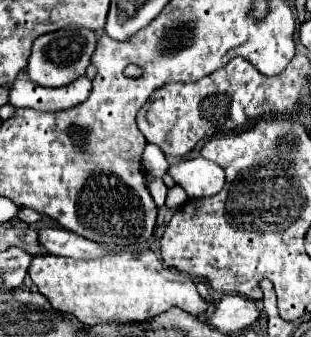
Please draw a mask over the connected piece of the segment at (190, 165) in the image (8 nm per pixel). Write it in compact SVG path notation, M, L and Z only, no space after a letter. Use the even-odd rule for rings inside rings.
M204 157L181 160L170 166L166 173L176 185L182 185L190 199L214 197L224 187L224 169Z

